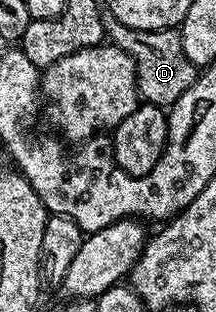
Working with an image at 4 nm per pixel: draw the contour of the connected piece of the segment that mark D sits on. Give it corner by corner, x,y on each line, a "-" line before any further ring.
106,16
105,36
112,44
127,51
127,55
131,55
137,68
137,92
142,102
172,107
197,82
198,66
193,65
187,55
183,55
181,34
176,28
152,29
143,33
119,23
119,19

